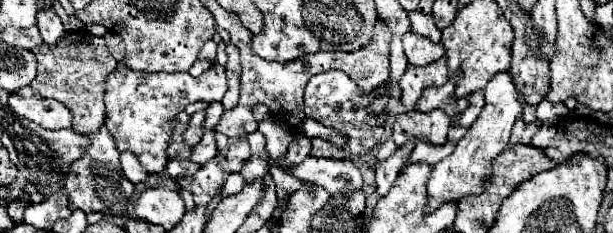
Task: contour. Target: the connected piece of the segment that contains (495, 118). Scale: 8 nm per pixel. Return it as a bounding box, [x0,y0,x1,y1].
[425,72,523,212]

